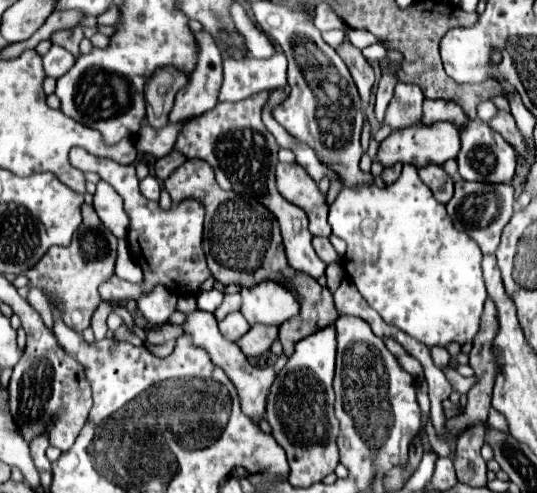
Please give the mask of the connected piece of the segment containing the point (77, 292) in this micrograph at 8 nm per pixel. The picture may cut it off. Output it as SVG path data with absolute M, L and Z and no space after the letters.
M83 204L81 214L83 222L75 232L71 244L49 248L47 254L25 274L31 286L41 288L47 298L57 300L61 304L63 322L77 332L83 332L89 326L95 308L101 304L97 288L115 274L117 260L117 238L111 236L109 230L103 226L95 208Z

